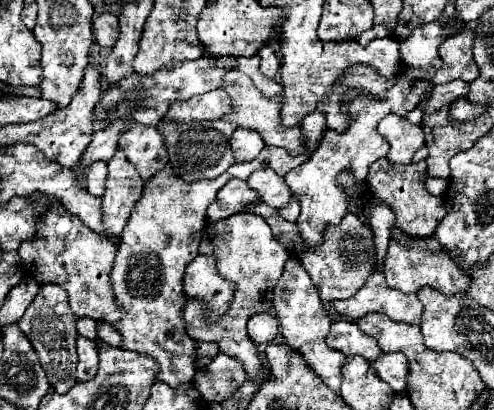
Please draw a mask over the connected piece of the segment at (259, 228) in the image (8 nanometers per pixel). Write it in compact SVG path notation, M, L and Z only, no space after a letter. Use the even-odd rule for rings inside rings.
M233 214L233 216L219 220L213 226L203 229L203 242L199 246L199 254L217 256L217 270L221 272L223 278L229 278L237 284L237 292L235 292L229 312L217 324L207 324L207 310L203 308L203 304L187 298L187 306L185 306L185 314L183 314L185 324L187 324L187 334L195 342L215 342L219 346L219 352L237 358L243 364L247 378L253 382L259 380L259 386L261 386L271 376L269 376L269 372L263 370L263 362L259 358L257 344L253 344L249 340L247 320L255 314L271 310L273 288L277 286L277 280L281 278L281 272L289 258L289 252L275 240L269 224L265 224L265 220L261 216Z

